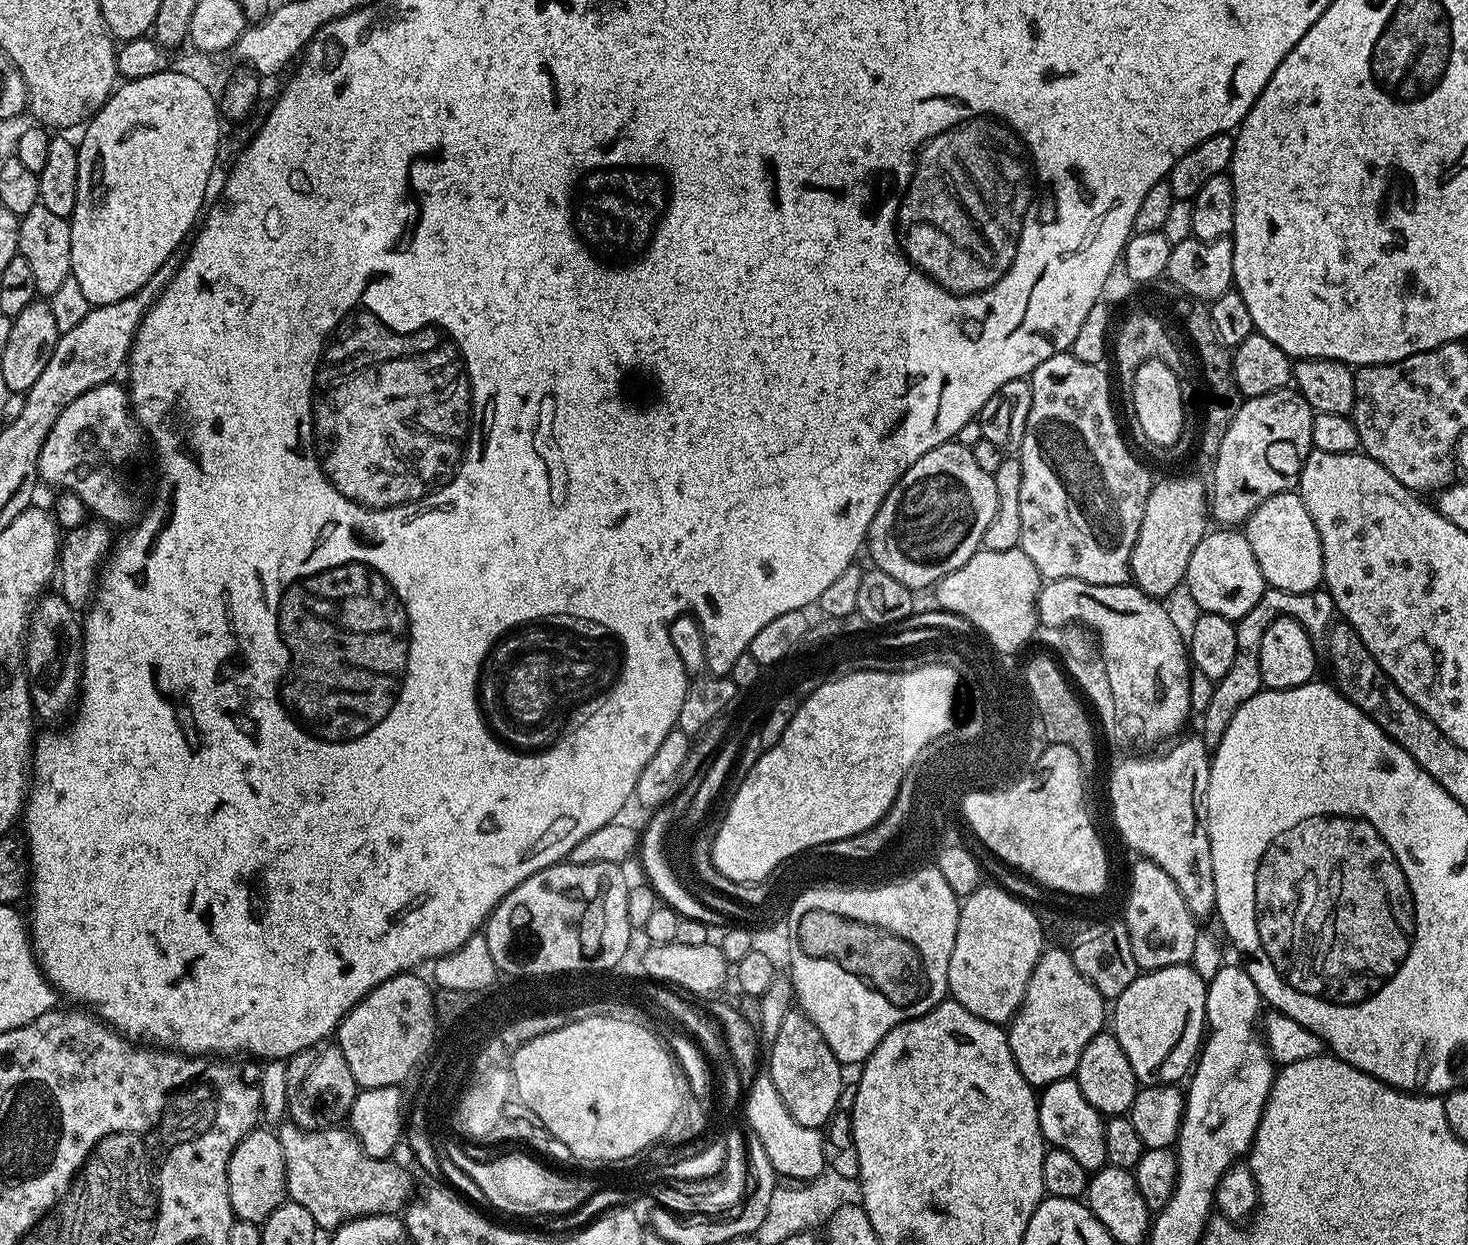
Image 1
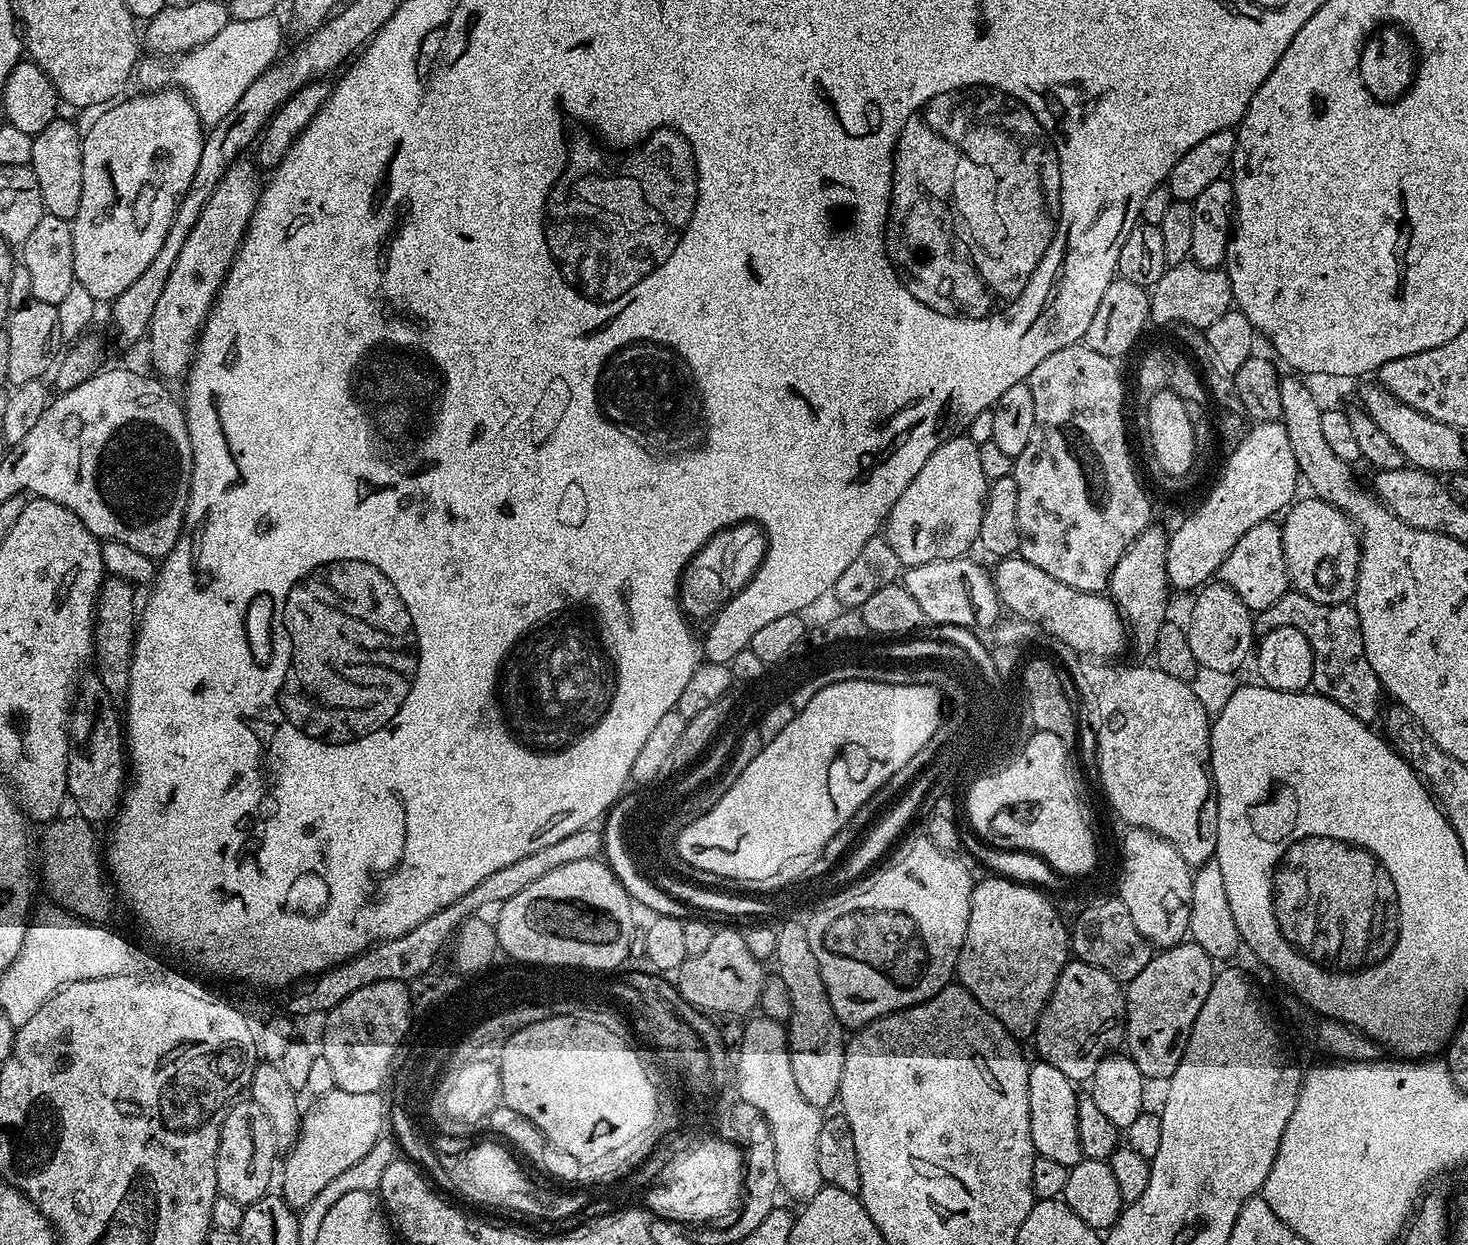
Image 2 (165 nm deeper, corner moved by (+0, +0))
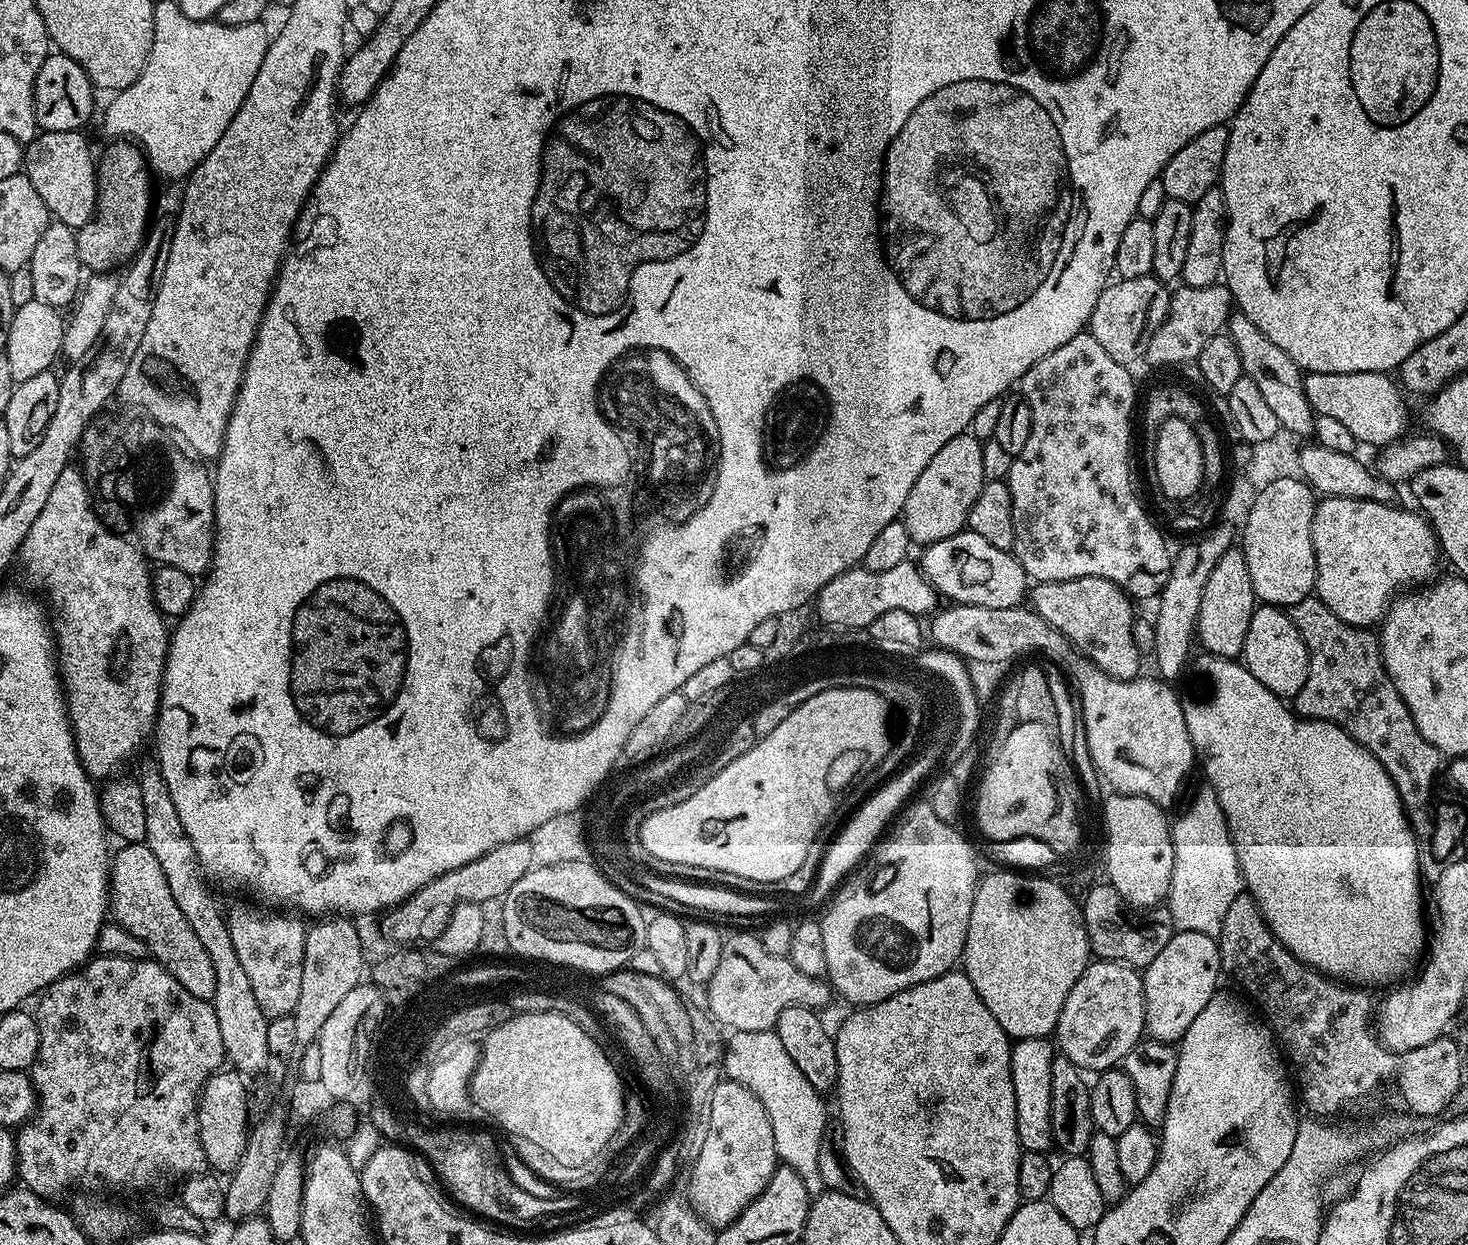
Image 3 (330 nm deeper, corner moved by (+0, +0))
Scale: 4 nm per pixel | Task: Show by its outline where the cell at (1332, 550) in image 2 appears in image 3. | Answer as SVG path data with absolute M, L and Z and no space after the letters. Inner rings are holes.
M1326 496L1317 503L1312 523L1316 554L1315 595L1331 612L1338 614L1342 622L1352 624L1355 628L1371 629L1379 625L1397 593L1413 586L1427 585L1437 575L1436 559L1441 559L1442 552L1428 517L1411 507L1396 507L1395 503L1383 504L1377 500L1341 496Z

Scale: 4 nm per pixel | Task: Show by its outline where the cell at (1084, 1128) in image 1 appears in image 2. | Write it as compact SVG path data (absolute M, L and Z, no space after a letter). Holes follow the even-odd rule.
M1037 1059L1028 1065L1028 1093L1030 1094L1030 1138L1037 1156L1062 1162L1072 1168L1084 1159L1078 1142L1078 1091L1077 1085L1062 1070Z

